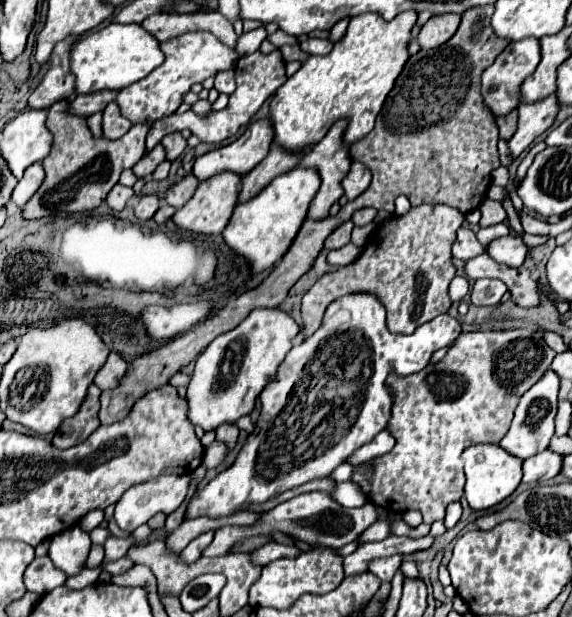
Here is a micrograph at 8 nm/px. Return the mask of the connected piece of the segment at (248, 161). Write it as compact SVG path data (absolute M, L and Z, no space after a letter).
M262 119L252 125L232 143L200 155L194 163L194 175L198 181L206 181L222 171L236 175L250 173L270 151L272 129L270 121Z

